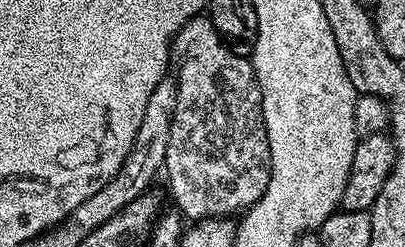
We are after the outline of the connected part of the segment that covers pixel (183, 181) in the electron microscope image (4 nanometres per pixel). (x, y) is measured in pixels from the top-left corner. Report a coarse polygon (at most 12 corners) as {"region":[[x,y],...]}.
{"region":[[207,17],[172,39],[163,174],[188,221],[264,196],[252,68]]}

